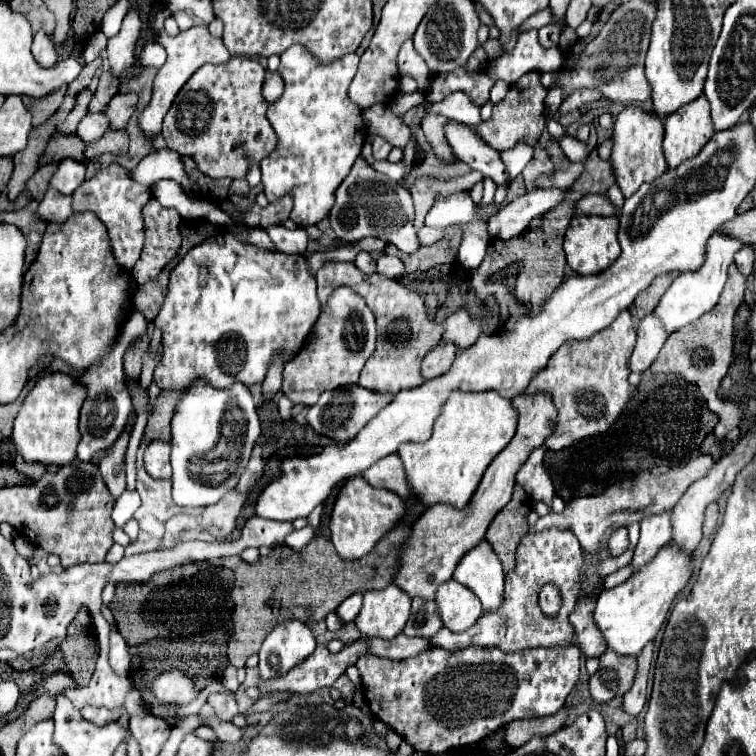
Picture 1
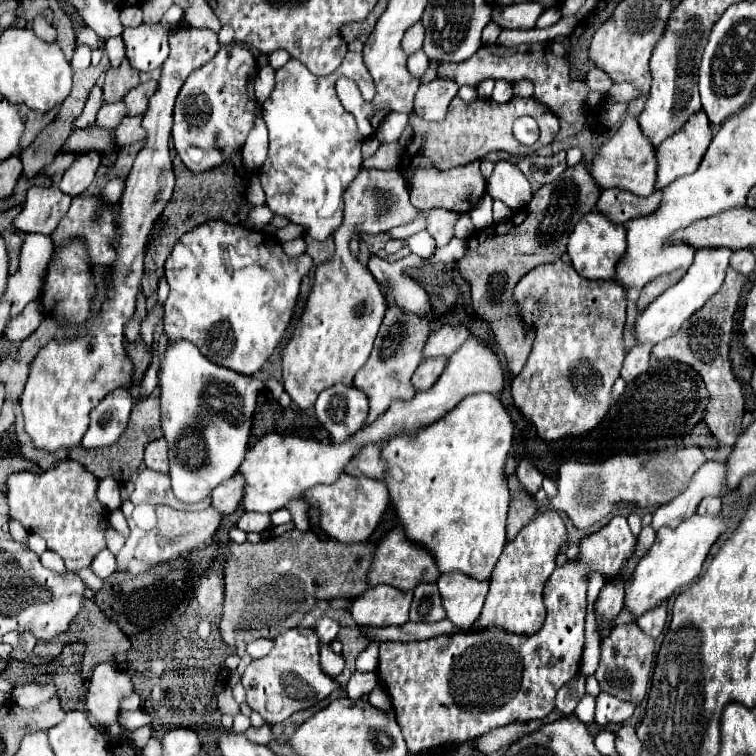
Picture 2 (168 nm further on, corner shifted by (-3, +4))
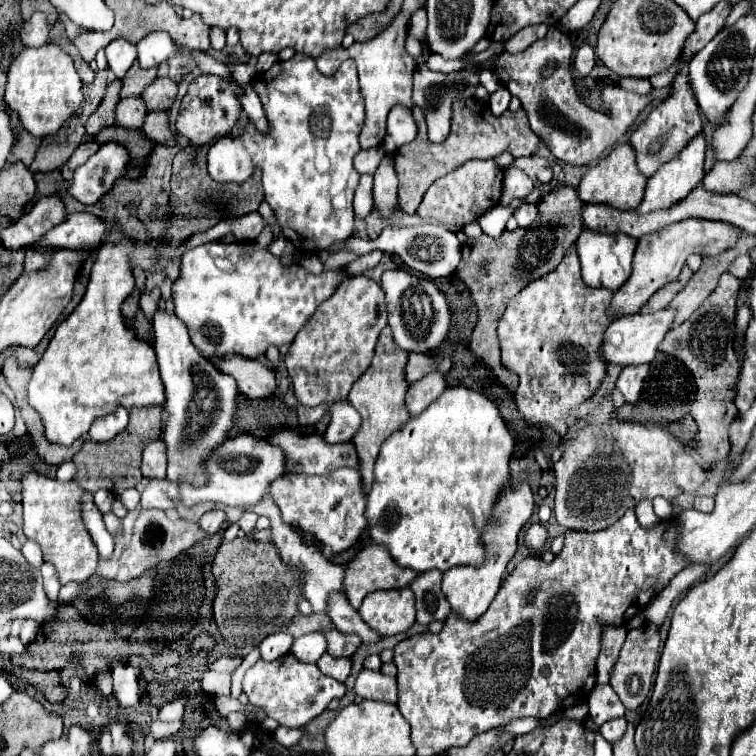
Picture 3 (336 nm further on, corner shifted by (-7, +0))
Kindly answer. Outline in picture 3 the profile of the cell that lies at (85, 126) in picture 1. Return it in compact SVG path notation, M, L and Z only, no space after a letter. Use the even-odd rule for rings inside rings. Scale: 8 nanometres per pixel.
M142 97L120 99L120 103L116 107L116 125L124 127L124 129L140 129L146 113L148 113L148 109L146 109Z

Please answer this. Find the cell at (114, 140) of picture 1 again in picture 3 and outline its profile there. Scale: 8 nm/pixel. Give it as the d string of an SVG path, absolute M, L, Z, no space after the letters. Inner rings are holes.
M166 111L148 113L140 131L144 133L146 139L150 139L158 145L168 143L172 139L172 133L170 133L170 127L168 127L168 113Z

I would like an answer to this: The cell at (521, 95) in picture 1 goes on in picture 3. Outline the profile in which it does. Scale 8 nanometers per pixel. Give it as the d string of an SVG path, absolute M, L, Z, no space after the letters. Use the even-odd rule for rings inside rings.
M468 99L468 101L458 101L458 105L454 107L452 113L452 129L450 135L444 143L430 143L426 137L426 123L424 123L424 115L420 109L412 109L414 121L418 125L418 135L412 143L402 145L396 153L398 159L394 155L396 161L396 175L400 179L400 209L404 213L414 213L422 201L422 195L426 193L426 189L440 177L444 177L446 173L454 171L456 167L464 165L466 161L472 159L494 159L496 155L508 151L512 157L530 157L534 155L534 151L540 145L540 139L532 133L530 125L528 125L528 117L524 113L524 109L518 111L506 111L500 117L494 117L492 111L488 109L486 103L476 101L476 99Z

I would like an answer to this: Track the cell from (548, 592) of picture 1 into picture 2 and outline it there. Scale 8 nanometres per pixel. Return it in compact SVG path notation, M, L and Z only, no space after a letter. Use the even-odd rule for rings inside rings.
M616 515L600 531L586 535L580 541L580 557L576 561L568 561L564 567L556 567L546 581L544 587L546 621L540 633L518 637L512 633L504 633L504 629L480 629L476 633L438 635L434 639L414 643L398 643L398 641L380 643L378 677L382 687L392 697L396 721L402 729L408 751L420 753L446 743L466 743L488 733L490 729L518 721L544 719L550 711L554 711L554 697L558 689L570 679L574 679L576 673L580 671L580 659L584 651L588 577L594 571L602 573L606 581L620 577L622 565L630 557L634 557L636 543L638 539L632 535L626 517L622 515Z

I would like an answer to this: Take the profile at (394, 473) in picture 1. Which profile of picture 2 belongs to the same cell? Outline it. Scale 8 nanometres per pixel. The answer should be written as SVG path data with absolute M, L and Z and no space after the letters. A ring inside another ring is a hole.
M366 445L352 457L352 461L344 467L348 475L364 475L370 479L380 479L384 475L384 461L380 457L380 445Z

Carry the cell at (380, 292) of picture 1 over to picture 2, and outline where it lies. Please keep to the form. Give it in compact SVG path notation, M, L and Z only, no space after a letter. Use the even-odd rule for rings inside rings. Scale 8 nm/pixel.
M388 307L382 327L378 331L378 337L374 341L372 355L354 377L354 387L364 391L370 401L370 411L368 411L364 425L370 425L372 421L376 421L378 415L386 413L388 405L392 401L396 401L396 399L410 401L416 395L410 379L422 361L422 347L424 347L428 335L430 335L430 325L428 325L426 317L400 313L400 309L396 309L396 307Z

